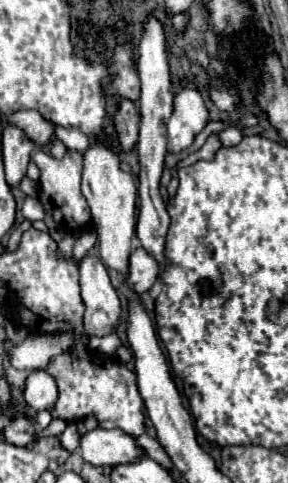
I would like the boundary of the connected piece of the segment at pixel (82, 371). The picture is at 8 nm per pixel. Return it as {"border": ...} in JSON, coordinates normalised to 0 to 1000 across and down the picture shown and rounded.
{"border":[[[267,696],[247,725],[177,741],[156,762],[191,783],[205,803],[205,832],[177,849],[177,861],[226,874],[274,874],[302,861],[330,861],[351,886],[420,886],[469,907],[503,899],[503,832],[476,807],[476,778],[385,737],[344,741],[302,725],[295,708],[295,700]]]}

